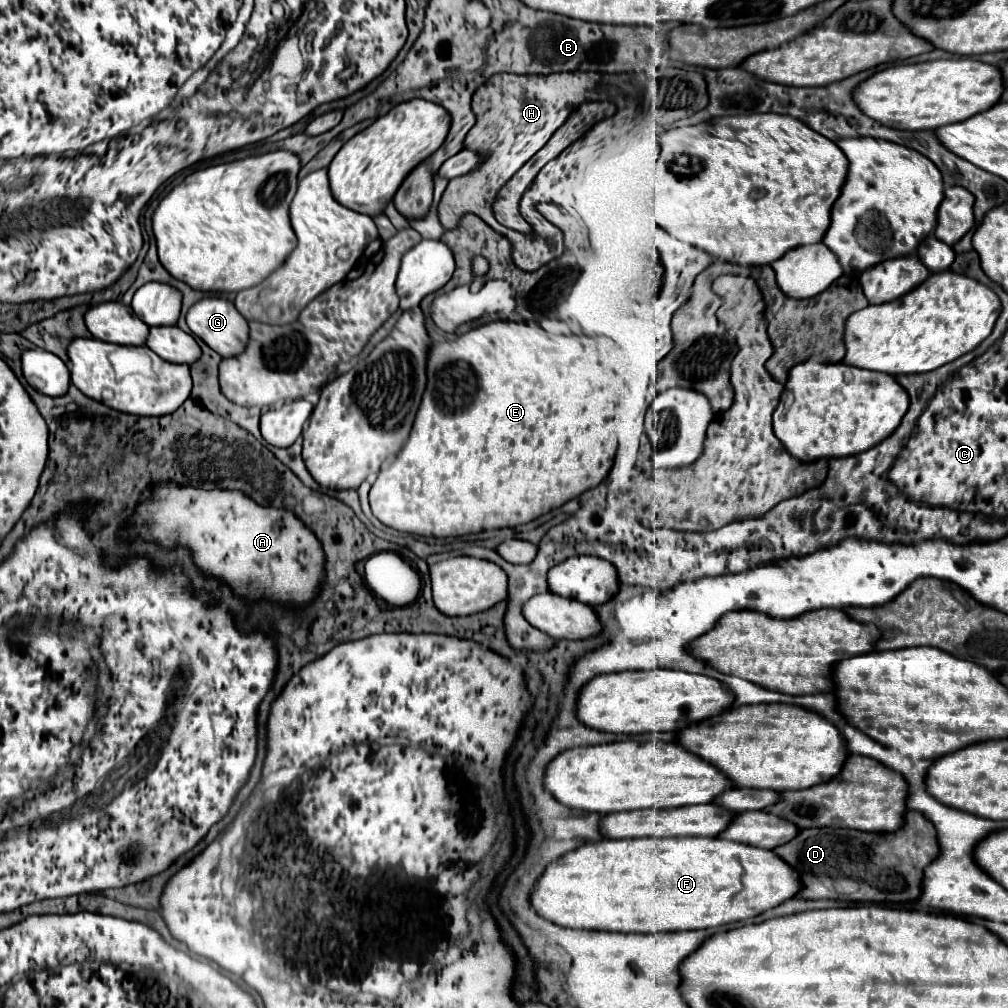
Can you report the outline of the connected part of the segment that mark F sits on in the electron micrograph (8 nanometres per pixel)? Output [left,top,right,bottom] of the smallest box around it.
[531,837,801,933]

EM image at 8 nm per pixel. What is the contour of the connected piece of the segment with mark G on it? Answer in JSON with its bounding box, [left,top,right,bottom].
[187,297,249,357]

